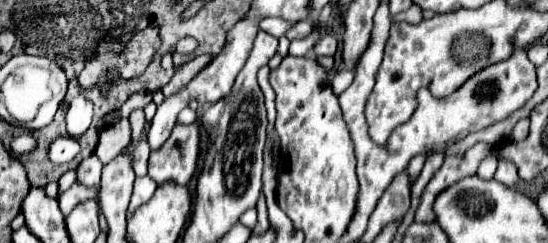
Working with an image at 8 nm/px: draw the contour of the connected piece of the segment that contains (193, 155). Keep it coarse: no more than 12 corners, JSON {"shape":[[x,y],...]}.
{"shape":[[176,123],[150,153],[148,175],[188,183],[200,161],[200,125]]}

